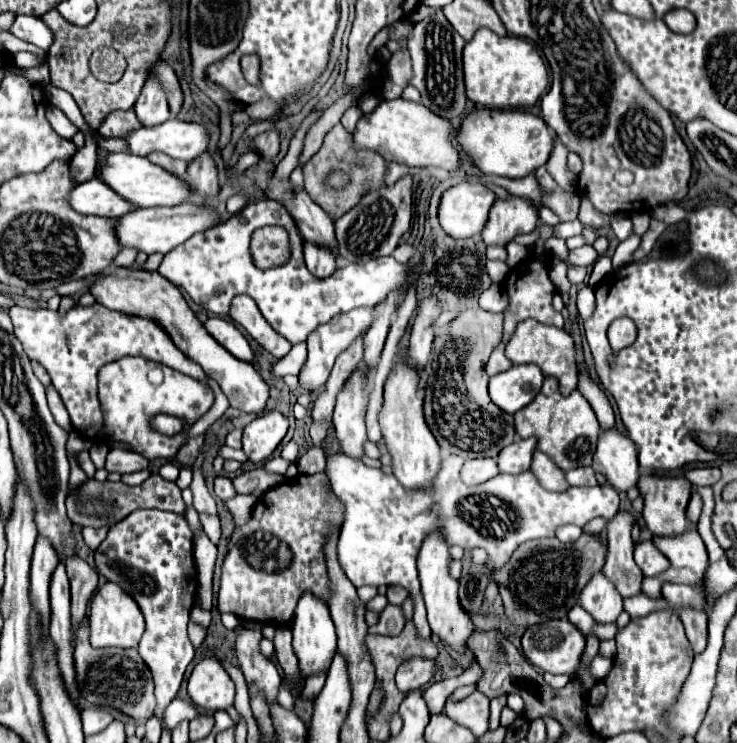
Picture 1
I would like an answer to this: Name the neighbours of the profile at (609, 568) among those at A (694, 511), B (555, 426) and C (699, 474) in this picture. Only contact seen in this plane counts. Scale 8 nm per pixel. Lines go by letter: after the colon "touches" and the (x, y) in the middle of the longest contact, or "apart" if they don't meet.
A: apart
B: apart
C: apart

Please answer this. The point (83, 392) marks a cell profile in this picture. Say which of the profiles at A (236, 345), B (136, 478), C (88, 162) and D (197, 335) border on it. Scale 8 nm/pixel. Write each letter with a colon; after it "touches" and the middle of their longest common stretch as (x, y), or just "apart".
A: apart
B: apart
C: apart
D: touches (163, 329)

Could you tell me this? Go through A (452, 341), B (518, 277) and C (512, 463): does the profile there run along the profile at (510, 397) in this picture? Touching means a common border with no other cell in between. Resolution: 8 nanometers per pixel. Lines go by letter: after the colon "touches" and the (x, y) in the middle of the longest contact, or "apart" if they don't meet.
A: touches (493, 401)
B: touches (501, 371)
C: apart

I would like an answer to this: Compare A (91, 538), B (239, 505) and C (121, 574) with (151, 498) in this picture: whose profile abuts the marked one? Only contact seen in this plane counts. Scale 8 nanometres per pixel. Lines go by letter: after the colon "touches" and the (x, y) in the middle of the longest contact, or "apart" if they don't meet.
A: touches (94, 527)
B: apart
C: touches (147, 508)

